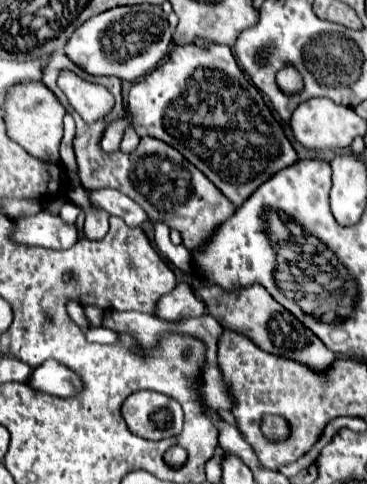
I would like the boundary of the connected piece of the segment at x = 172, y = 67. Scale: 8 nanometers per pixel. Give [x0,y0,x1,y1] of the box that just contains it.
[100,45,298,207]

